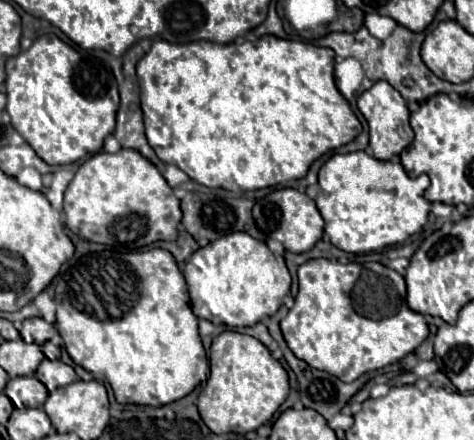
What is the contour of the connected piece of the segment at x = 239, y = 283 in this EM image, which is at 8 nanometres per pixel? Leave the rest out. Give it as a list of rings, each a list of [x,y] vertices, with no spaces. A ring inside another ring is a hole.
[[[229,233],[195,251],[185,265],[185,279],[193,313],[229,327],[249,327],[277,313],[292,282],[284,257],[275,256],[249,233]]]

